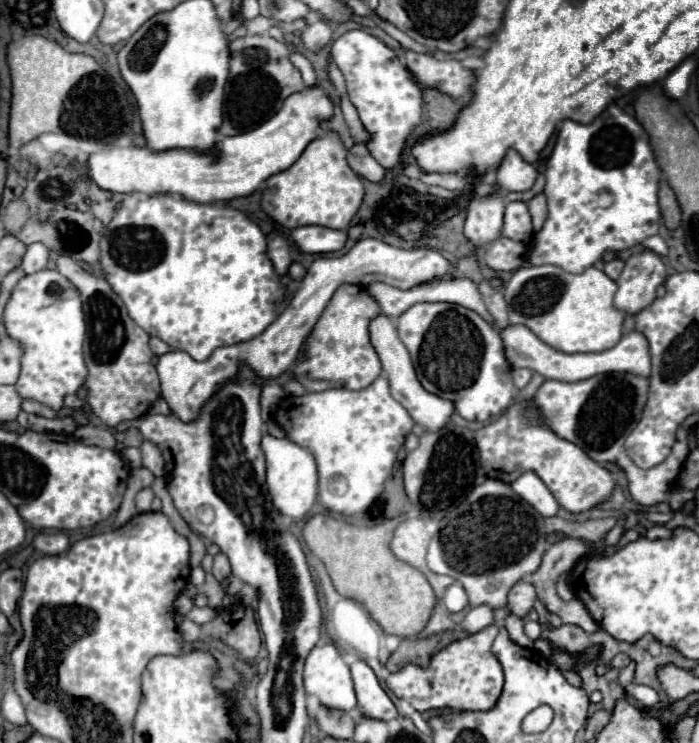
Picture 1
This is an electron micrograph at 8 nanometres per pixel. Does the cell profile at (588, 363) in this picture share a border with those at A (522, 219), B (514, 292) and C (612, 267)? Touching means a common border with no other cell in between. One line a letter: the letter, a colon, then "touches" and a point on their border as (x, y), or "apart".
A: apart
B: touches (562, 350)
C: apart

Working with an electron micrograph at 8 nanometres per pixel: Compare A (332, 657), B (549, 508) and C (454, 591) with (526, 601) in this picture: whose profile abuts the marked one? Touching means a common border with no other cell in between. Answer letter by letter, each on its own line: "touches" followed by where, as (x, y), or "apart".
A: apart
B: apart
C: apart

